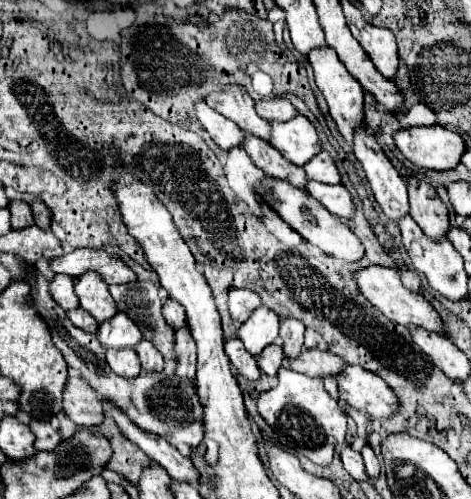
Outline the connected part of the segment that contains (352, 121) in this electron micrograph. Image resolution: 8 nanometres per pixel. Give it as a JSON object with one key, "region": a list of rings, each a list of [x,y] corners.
{"region":[[[316,47],[314,51],[310,51],[308,61],[314,69],[314,79],[318,89],[322,91],[322,95],[326,97],[326,103],[330,107],[330,115],[336,121],[340,133],[344,135],[346,143],[352,145],[352,137],[354,137],[354,129],[364,121],[364,113],[362,113],[362,105],[364,105],[364,89],[360,87],[360,83],[348,73],[348,69],[344,67],[344,63],[338,59],[336,51],[332,47]]]}

